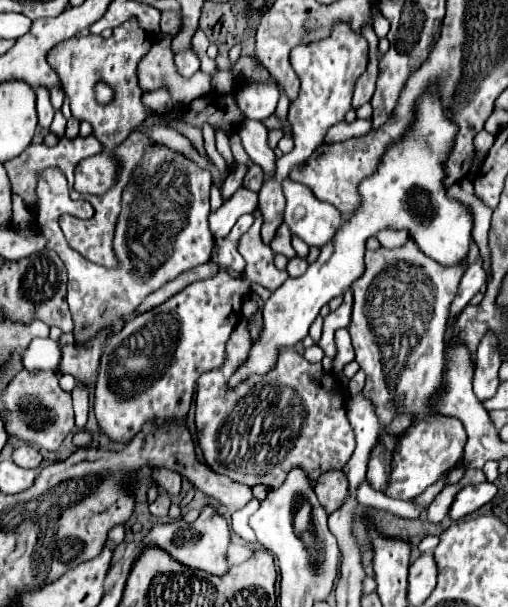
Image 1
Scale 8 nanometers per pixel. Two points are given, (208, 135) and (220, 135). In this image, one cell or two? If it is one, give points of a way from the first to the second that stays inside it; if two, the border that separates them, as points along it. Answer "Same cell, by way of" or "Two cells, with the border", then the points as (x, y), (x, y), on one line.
Two cells, with the border (214, 128), (215, 139), (217, 142), (217, 151), (219, 151), (219, 153), (221, 153), (225, 160), (230, 164)

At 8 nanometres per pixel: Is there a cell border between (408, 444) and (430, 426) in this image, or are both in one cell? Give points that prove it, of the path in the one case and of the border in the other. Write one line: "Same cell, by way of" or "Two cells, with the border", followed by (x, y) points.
Same cell, by way of (419, 428)

